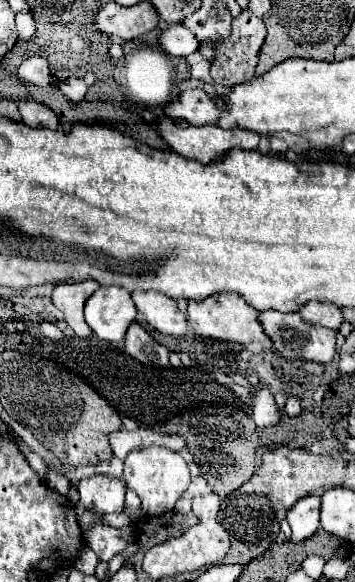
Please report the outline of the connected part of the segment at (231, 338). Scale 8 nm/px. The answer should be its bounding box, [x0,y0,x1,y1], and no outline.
[189,294,273,350]

